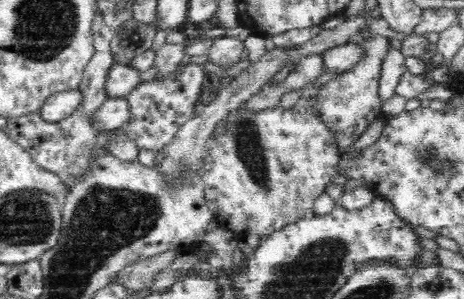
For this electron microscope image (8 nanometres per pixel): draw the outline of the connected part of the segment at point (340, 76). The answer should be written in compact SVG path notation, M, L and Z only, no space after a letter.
M372 35L361 43L366 47L363 61L349 71L336 73L335 78L320 87L318 113L337 134L337 143L343 149L353 145L371 123L382 118L382 101L378 94L379 78L383 59L391 49L391 45L387 37L380 35Z

